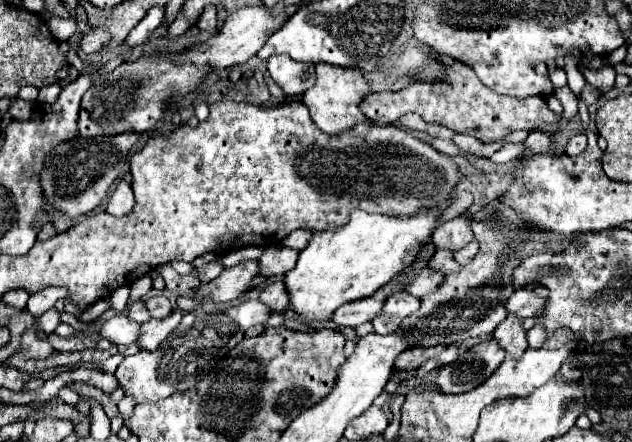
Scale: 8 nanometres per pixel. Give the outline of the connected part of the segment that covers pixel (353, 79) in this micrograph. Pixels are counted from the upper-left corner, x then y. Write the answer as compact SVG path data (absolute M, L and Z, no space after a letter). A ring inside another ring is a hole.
M317 64L315 70L317 70L317 82L311 90L307 90L303 94L303 102L307 104L307 108L311 112L311 120L319 130L323 130L329 136L337 136L337 134L353 128L355 124L369 122L369 118L359 108L359 104L371 92L371 86L363 78L361 72L337 68L337 66L331 66L331 64L329 66L327 64Z

